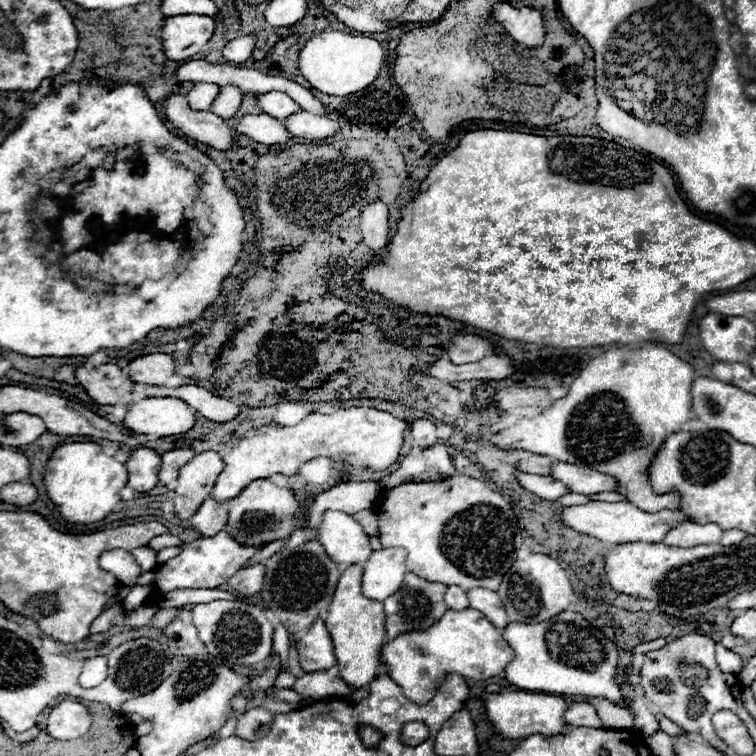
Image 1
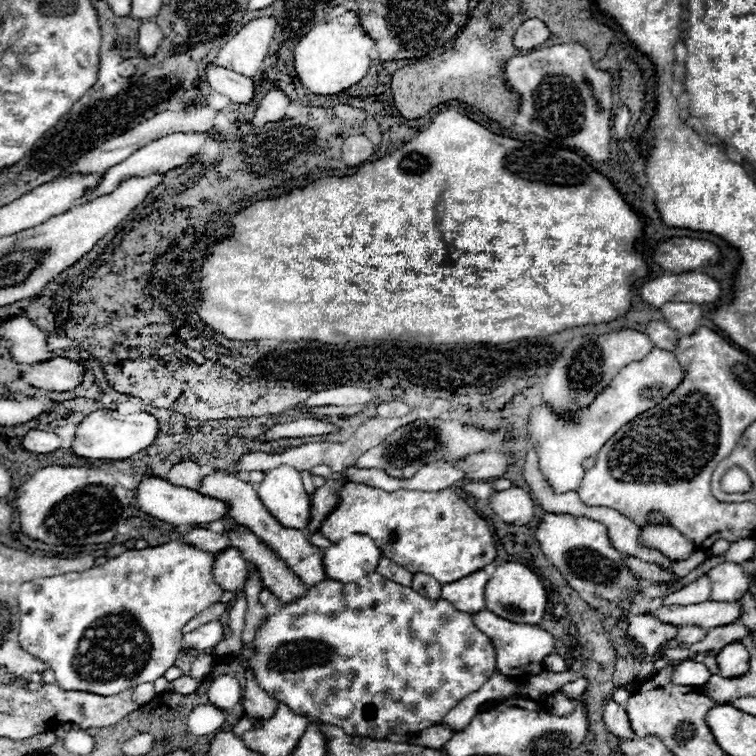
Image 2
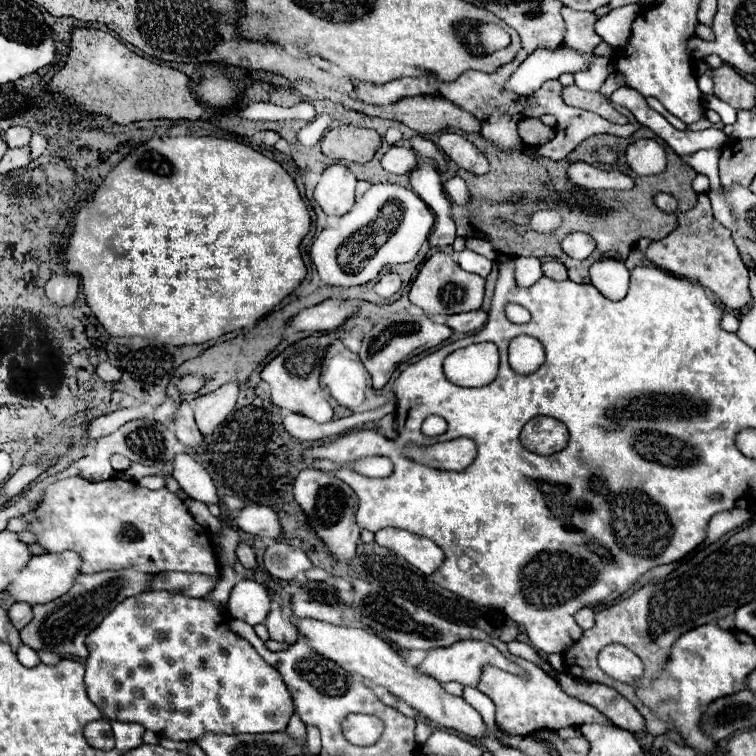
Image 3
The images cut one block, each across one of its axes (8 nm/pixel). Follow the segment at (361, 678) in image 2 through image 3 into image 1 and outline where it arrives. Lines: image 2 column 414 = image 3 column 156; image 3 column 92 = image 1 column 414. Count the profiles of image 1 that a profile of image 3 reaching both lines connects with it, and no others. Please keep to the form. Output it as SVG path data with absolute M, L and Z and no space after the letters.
M472 608L460 612L448 610L428 630L398 634L380 650L380 670L390 674L390 678L402 688L404 696L416 704L426 704L434 698L440 684L444 682L444 674L486 680L504 672L512 660L514 652L508 648L502 632L494 628L484 614Z

